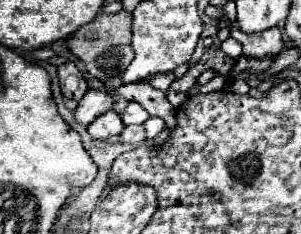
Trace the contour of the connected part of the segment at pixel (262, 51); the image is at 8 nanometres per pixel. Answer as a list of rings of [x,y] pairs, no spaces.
[[[231,25],[231,37],[243,45],[243,53],[247,57],[255,57],[255,59],[261,59],[265,55],[277,57],[285,49],[277,27],[273,27],[271,31],[263,31],[263,35],[243,35],[243,31]]]

